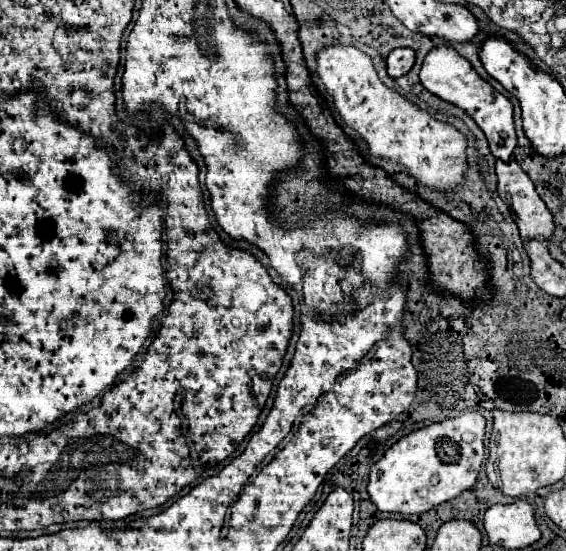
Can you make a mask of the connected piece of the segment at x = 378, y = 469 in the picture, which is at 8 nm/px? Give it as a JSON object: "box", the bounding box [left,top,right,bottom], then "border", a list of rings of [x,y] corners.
{"box":[367,411,485,515],"border":[[[477,411],[409,433],[387,449],[385,455],[371,467],[367,483],[371,503],[385,513],[421,515],[435,505],[455,499],[477,481],[477,473],[485,457],[483,439],[485,417]]]}

